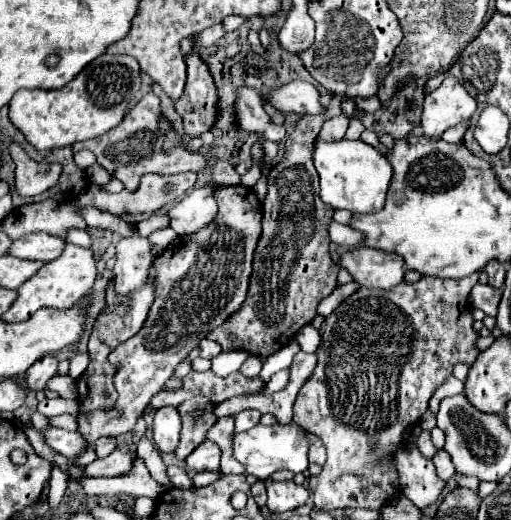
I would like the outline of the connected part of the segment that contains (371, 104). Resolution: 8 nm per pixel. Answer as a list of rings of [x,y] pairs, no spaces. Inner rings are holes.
[[[333,95],[327,111],[319,115],[307,115],[297,121],[295,131],[287,139],[285,157],[269,169],[269,193],[263,203],[263,231],[253,257],[253,273],[249,279],[247,299],[237,313],[233,313],[219,329],[207,337],[217,341],[223,351],[249,351],[257,357],[269,357],[287,345],[301,327],[311,323],[317,315],[317,305],[337,287],[339,267],[329,255],[327,225],[333,219],[333,209],[319,197],[319,177],[315,173],[311,153],[321,125],[341,115],[341,103],[353,99],[355,109],[361,113],[375,113],[381,109],[381,101],[373,95],[369,99]]]

